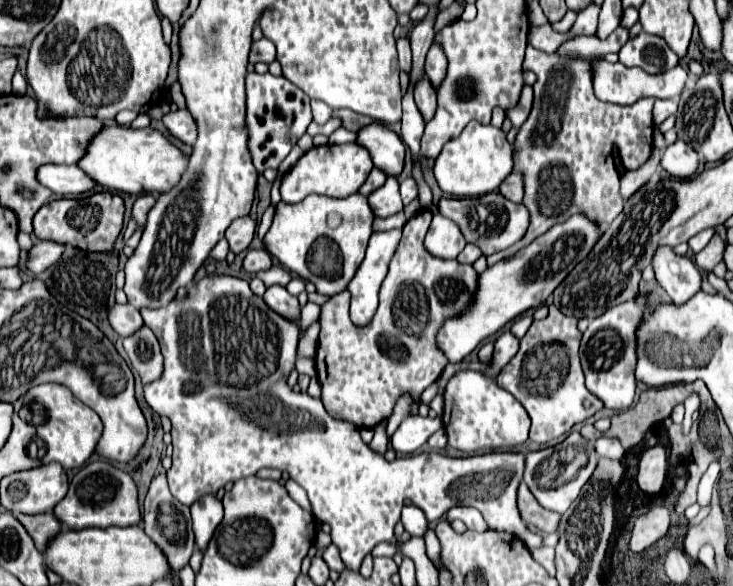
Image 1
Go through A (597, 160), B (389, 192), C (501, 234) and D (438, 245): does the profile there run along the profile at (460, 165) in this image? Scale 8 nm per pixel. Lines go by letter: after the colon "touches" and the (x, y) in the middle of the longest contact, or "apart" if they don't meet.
A: touches (513, 157)
B: apart
C: touches (470, 197)
D: apart

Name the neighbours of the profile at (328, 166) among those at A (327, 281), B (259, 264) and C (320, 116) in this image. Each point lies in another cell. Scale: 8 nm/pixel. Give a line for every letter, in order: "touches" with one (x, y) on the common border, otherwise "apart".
A: touches (319, 194)
B: apart
C: apart

